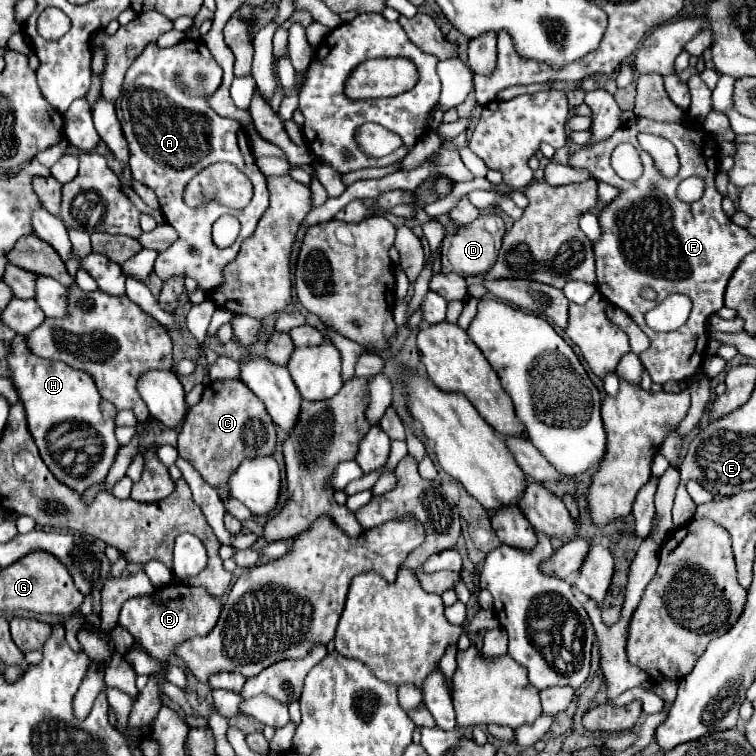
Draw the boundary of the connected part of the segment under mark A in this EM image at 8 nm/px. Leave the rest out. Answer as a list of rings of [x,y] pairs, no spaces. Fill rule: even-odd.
[[[184,39],[178,45],[166,49],[150,43],[126,71],[120,107],[124,115],[124,135],[130,147],[132,177],[156,191],[166,223],[172,225],[178,233],[178,239],[164,253],[158,255],[154,271],[162,281],[168,281],[170,277],[192,277],[198,281],[200,289],[212,291],[222,283],[222,267],[238,255],[240,243],[254,233],[260,217],[266,213],[268,189],[266,177],[256,165],[256,159],[248,147],[248,137],[244,137],[242,127],[238,135],[238,123],[216,115],[202,97],[204,93],[214,93],[222,81],[220,65],[214,61],[212,53],[210,59],[204,53],[210,53],[208,47],[204,47],[202,41],[194,39]],[[172,71],[174,75],[180,75],[184,79],[184,93],[176,83],[174,89],[168,87]],[[216,161],[228,161],[236,165],[252,181],[254,199],[246,209],[234,211],[220,205],[218,201],[206,201],[202,207],[192,209],[182,201],[184,189],[192,181],[192,177]],[[226,213],[234,215],[240,221],[242,231],[234,245],[230,245],[228,249],[218,249],[212,243],[210,231],[212,223]],[[190,247],[196,247],[196,253],[192,253]]]

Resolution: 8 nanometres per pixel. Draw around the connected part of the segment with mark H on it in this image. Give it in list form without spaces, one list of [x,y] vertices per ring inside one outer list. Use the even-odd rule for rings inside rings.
[[[16,335],[10,343],[10,349],[12,351],[6,357],[8,371],[18,391],[20,403],[24,405],[28,431],[48,469],[56,475],[56,479],[60,479],[64,485],[80,493],[92,485],[102,485],[120,447],[114,437],[116,407],[112,403],[106,403],[106,413],[104,413],[102,397],[88,373],[76,371],[58,361],[46,361],[32,355],[26,349],[24,337]],[[58,431],[62,433],[58,435]],[[70,455],[88,455],[86,457],[88,461],[84,461],[90,465],[86,467],[88,469],[86,475],[76,477],[72,475],[72,467],[64,467],[64,463],[74,465],[72,463],[74,459],[70,459]]]

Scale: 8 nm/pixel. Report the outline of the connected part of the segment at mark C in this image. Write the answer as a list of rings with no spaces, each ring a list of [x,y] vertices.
[[[224,379],[208,383],[198,405],[188,409],[182,429],[178,433],[178,453],[180,457],[192,461],[198,473],[218,489],[220,497],[228,495],[228,475],[244,461],[260,457],[262,453],[270,455],[276,445],[276,427],[266,413],[264,403],[240,381]]]

